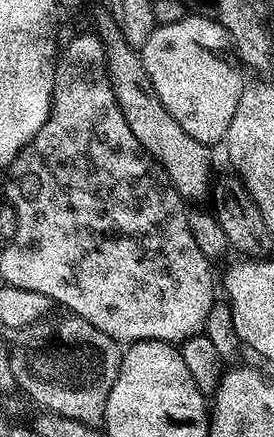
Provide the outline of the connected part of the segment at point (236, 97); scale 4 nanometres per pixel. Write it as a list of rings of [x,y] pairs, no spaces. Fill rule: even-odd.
[[[186,16],[178,20],[178,24],[157,25],[150,40],[146,40],[140,50],[140,59],[154,84],[154,92],[158,92],[158,100],[166,104],[166,112],[170,112],[170,116],[174,116],[174,120],[194,136],[194,140],[212,148],[215,142],[223,143],[227,139],[230,120],[234,120],[234,112],[238,112],[238,104],[244,95],[246,79],[245,71],[232,51],[234,43],[228,37],[227,28],[211,16],[203,17]]]

